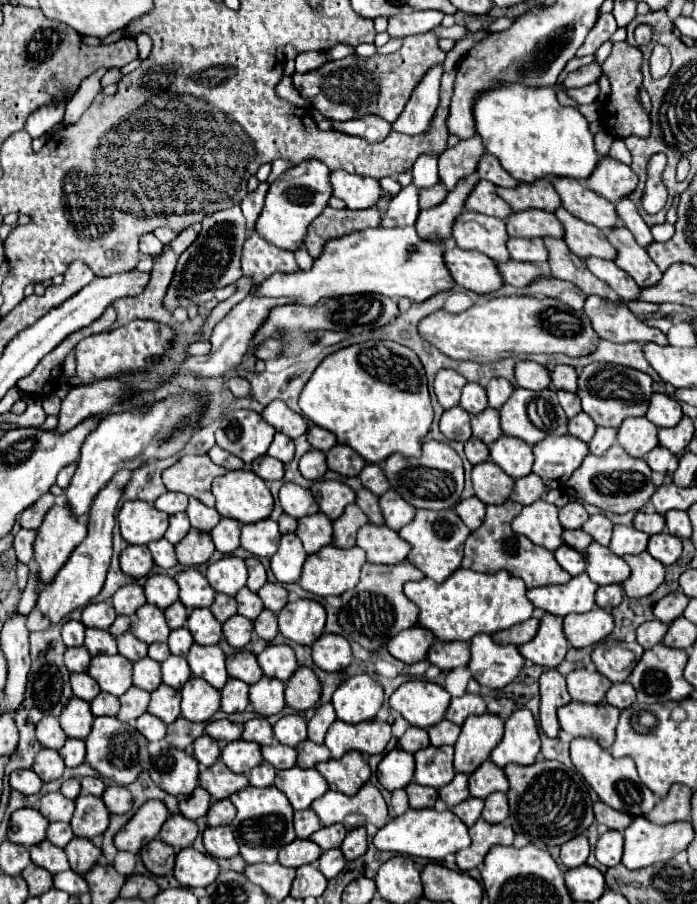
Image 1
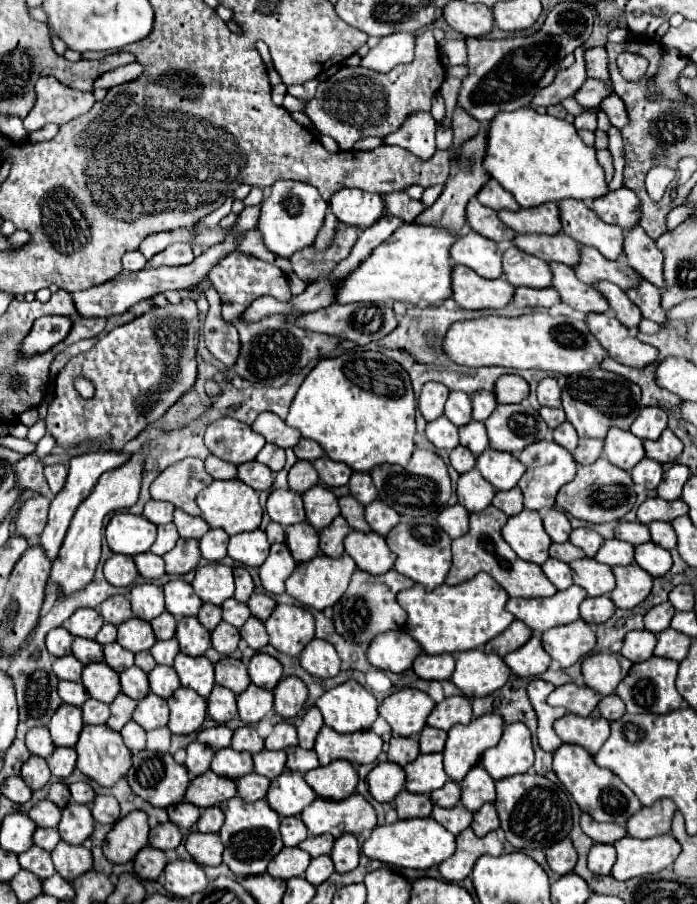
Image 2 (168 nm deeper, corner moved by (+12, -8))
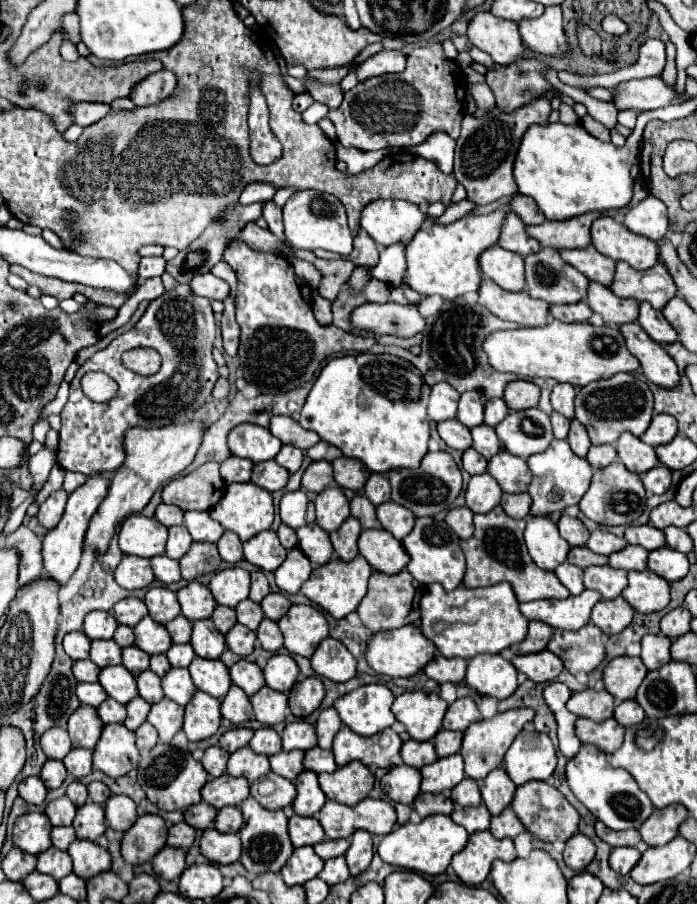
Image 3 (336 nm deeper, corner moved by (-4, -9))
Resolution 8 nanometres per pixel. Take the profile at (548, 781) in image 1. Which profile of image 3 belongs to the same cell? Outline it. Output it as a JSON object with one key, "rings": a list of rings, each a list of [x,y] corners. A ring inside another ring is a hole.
{"rings":[[[530,781],[528,785],[520,785],[516,789],[512,809],[518,815],[518,819],[524,823],[524,827],[542,841],[548,843],[566,841],[578,831],[578,821],[580,821],[578,811],[564,799],[564,795],[556,787],[544,781]]]}

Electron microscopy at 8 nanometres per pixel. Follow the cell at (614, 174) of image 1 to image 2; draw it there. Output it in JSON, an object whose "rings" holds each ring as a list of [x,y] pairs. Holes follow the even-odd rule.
{"rings":[[[622,186],[618,190],[608,190],[604,196],[590,200],[590,208],[608,224],[616,224],[620,228],[632,228],[640,220],[640,200],[638,196]]]}

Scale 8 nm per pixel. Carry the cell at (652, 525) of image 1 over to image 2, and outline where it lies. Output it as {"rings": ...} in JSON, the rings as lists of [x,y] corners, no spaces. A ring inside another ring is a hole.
{"rings":[[[620,522],[616,526],[614,534],[616,534],[616,538],[630,542],[634,546],[650,542],[650,530],[648,530],[646,524],[640,524],[640,522]]]}

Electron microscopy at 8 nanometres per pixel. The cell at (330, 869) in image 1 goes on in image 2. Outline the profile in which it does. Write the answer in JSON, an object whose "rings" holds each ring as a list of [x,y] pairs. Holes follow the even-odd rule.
{"rings":[[[320,856],[320,858],[314,858],[314,860],[310,862],[304,878],[306,878],[310,884],[318,886],[318,884],[322,884],[332,872],[334,872],[332,858],[330,858],[330,856]]]}

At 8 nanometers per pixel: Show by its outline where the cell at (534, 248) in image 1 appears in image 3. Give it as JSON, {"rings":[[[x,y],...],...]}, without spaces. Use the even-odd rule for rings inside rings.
{"rings":[[[542,249],[540,253],[524,257],[526,261],[526,291],[534,299],[542,299],[550,305],[570,305],[584,301],[588,295],[588,279],[570,267],[556,249]]]}

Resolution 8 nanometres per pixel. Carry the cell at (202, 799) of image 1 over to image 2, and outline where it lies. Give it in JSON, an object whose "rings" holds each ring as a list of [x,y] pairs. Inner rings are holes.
{"rings":[[[180,802],[176,806],[168,808],[168,816],[170,820],[180,826],[180,828],[190,828],[192,824],[196,824],[198,816],[200,816],[200,808],[188,804],[188,802]]]}

